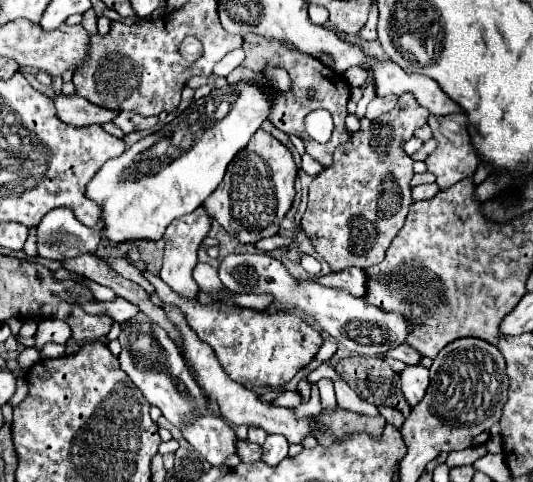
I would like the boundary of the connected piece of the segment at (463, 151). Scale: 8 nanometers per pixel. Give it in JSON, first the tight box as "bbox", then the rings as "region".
{"bbox":[426,115,480,189],"region":[[[434,115],[428,117],[428,125],[432,127],[438,147],[428,155],[426,169],[436,175],[436,185],[440,189],[448,189],[454,183],[470,177],[476,171],[480,159],[470,143],[470,135],[464,129],[452,137],[446,137],[442,135],[440,121]]]}

